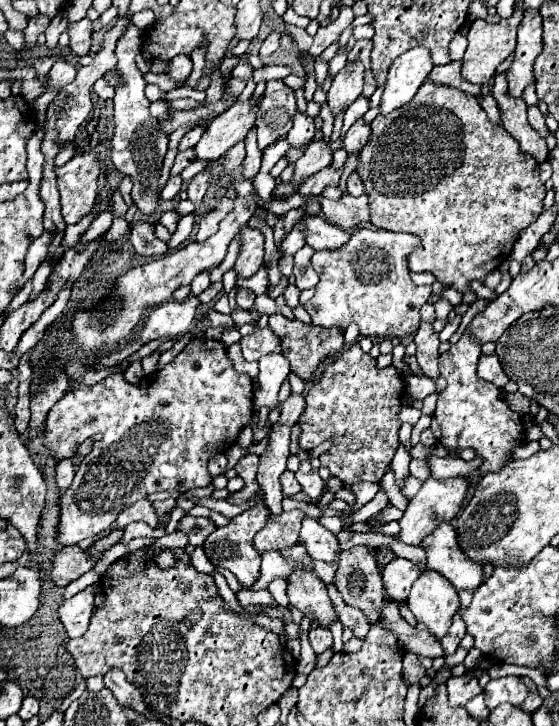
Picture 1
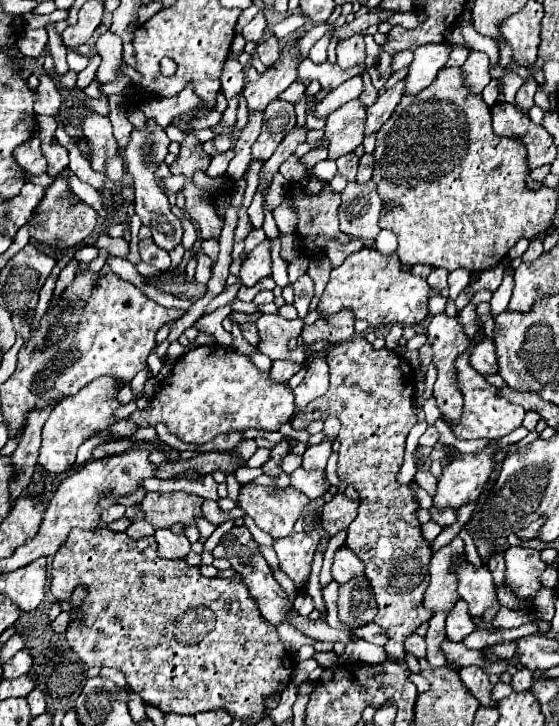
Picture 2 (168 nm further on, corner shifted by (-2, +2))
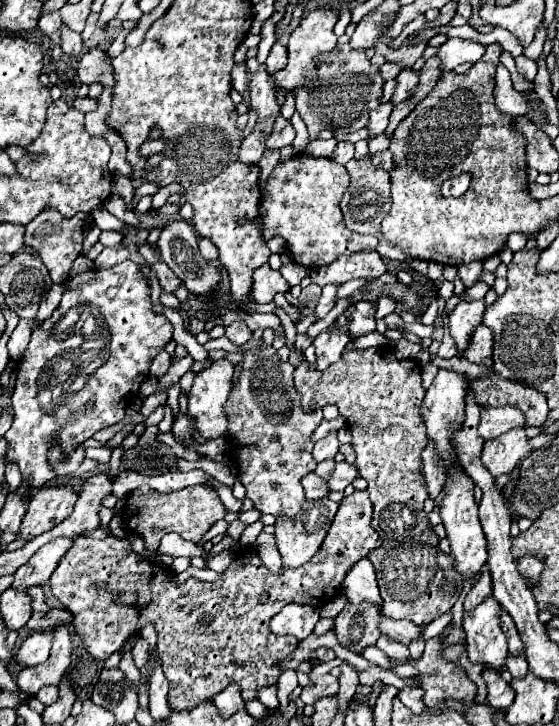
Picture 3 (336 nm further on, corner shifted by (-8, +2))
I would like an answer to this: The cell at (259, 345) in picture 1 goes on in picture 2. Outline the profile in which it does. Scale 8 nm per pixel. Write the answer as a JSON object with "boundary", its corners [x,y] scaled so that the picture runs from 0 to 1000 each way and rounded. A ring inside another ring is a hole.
{"boundary":[[[469,433],[458,441],[462,452],[462,474],[458,479],[476,488],[483,496],[519,496],[530,501],[544,501],[544,477],[519,479],[519,468],[530,468],[540,457],[540,438],[530,441],[508,441],[497,433]]]}

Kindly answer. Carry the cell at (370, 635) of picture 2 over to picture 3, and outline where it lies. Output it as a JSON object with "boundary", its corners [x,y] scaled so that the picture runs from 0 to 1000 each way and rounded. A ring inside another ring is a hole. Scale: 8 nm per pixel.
{"boundary":[[[680,876],[680,879],[676,879],[676,884],[673,884],[673,890],[676,890],[676,893],[680,893],[687,901],[694,901],[698,906],[705,906],[705,909],[733,909],[730,890],[716,887],[716,884],[701,882],[701,879]]]}

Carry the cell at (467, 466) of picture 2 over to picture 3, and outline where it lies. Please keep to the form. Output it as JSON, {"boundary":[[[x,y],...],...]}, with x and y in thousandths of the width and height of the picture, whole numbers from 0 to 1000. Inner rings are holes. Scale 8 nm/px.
{"boundary":[[[923,590],[866,612],[862,639],[877,647],[884,658],[891,658],[894,653],[916,650],[919,642],[948,623],[952,623],[952,614],[945,612],[941,590]]]}

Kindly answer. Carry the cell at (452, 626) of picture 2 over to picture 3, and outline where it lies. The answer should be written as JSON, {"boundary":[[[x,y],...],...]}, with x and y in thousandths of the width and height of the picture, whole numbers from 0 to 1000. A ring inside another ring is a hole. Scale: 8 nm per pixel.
{"boundary":[[[866,777],[859,785],[855,802],[844,807],[844,813],[837,815],[837,821],[830,826],[830,840],[837,843],[837,840],[852,837],[859,829],[866,829],[877,821],[880,821],[880,793],[873,791],[873,777]]]}

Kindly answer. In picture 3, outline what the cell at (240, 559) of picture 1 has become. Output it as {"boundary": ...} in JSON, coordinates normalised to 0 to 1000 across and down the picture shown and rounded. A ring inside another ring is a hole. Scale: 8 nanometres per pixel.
{"boundary":[[[515,832],[487,851],[483,868],[490,873],[522,873],[533,882],[544,882],[547,876],[558,873],[569,851],[572,840],[562,835]]]}

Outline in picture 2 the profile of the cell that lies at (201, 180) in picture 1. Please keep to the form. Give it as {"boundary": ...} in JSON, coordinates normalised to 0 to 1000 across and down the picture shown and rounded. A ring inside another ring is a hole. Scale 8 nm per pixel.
{"boundary":[[[372,207],[372,209],[383,212],[383,218],[379,218],[379,223],[372,226],[372,231],[369,231],[369,242],[383,245],[383,242],[390,242],[390,240],[401,240],[404,231],[408,231],[408,223],[411,223],[415,215],[419,215],[419,209],[415,209],[415,207],[408,207],[408,209],[401,209],[401,212],[386,212],[386,209],[379,209],[379,207]]]}

